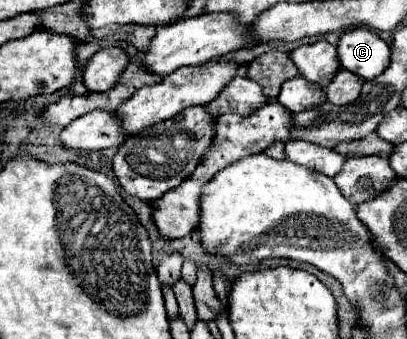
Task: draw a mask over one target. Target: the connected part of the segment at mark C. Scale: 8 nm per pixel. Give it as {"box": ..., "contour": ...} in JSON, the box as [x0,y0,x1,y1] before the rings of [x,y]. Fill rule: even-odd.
{"box":[337,27,389,81],"contour":[[[365,27],[345,31],[337,43],[337,57],[343,69],[367,81],[375,79],[387,69],[389,55],[389,45],[377,33]]]}

